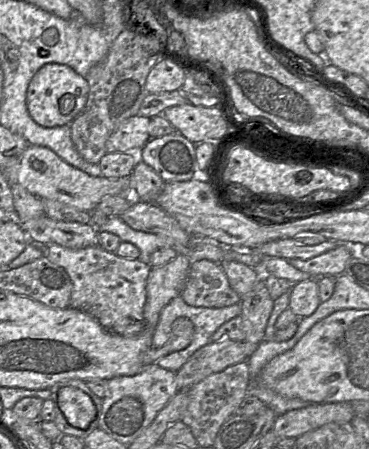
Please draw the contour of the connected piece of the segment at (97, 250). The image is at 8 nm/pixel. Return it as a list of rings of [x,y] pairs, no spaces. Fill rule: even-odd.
[[[48,244],[45,255],[51,262],[62,267],[72,281],[69,307],[94,317],[112,333],[133,336],[143,330],[146,281],[152,268],[150,264],[139,259],[119,257],[100,245],[74,250],[58,244]]]

